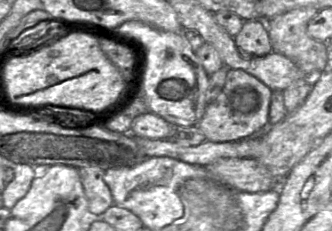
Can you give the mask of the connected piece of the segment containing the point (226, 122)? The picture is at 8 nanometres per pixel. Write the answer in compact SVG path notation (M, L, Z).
M229 69L225 85L218 96L208 103L197 126L206 140L230 142L248 138L269 121L272 90L262 81L242 69Z

